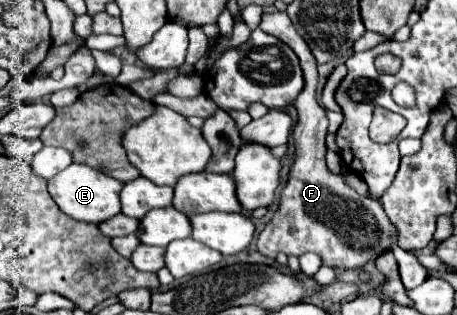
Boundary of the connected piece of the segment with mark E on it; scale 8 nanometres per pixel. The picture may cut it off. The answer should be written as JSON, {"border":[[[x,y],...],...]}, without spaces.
{"border":[[[76,162],[70,164],[66,170],[62,170],[62,174],[56,174],[54,178],[48,180],[48,192],[64,214],[74,220],[92,222],[92,224],[100,224],[120,212],[118,196],[122,186],[124,186],[122,182],[110,178],[102,170],[94,170],[86,164],[76,164]]]}

